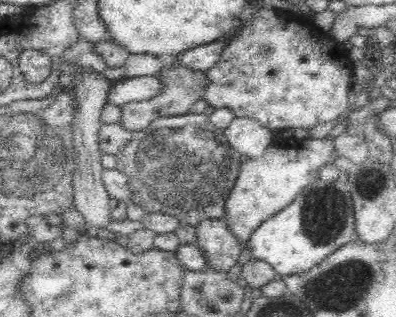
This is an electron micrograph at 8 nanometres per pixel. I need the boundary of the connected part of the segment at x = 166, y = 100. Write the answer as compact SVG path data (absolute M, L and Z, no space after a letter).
M178 60L170 65L165 66L163 71L158 75L164 84L164 92L155 95L150 100L143 100L142 102L135 102L125 104L122 111L122 118L120 120L121 126L127 130L135 131L147 128L151 122L159 118L167 116L183 116L191 113L193 106L203 98L203 92L207 88L207 74L202 71L195 71L187 68L182 62Z

